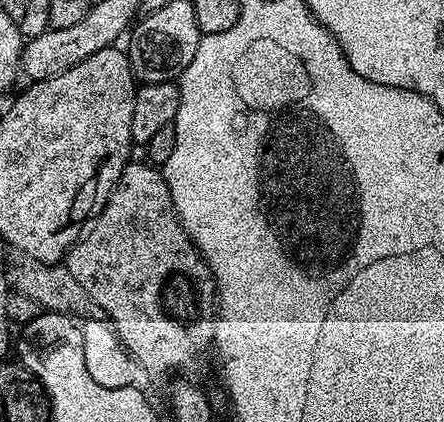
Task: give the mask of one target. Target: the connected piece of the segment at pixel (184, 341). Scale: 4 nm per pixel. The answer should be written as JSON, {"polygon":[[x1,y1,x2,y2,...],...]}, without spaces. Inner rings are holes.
{"polygon":[[141,160,129,161,124,167,122,176,118,184,112,190,108,197,108,203,102,208,102,212,87,227,86,233,73,243,66,255,66,265,68,270,74,274,74,277,86,292,93,297,94,301,102,306,107,314,108,322,114,324,117,336,121,339,125,349,142,364,142,368,157,372,157,370,176,370,172,372,184,372,187,366,192,366,207,350,213,349,216,341,216,316,218,313,218,291,216,289,216,277,210,272,208,265,204,263,204,258,192,242,192,237,184,230,184,225,180,222,180,217,176,215,176,209,170,196,170,188,166,184,163,173,155,165]]}

